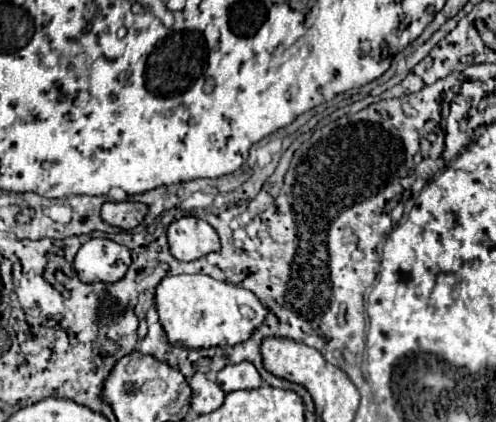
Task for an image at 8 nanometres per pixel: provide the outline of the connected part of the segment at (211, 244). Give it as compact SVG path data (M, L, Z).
M181 217L167 229L171 255L179 261L195 261L213 251L219 251L215 229L195 217Z

